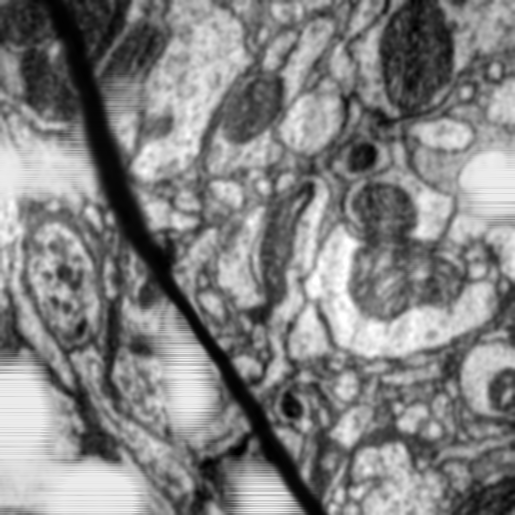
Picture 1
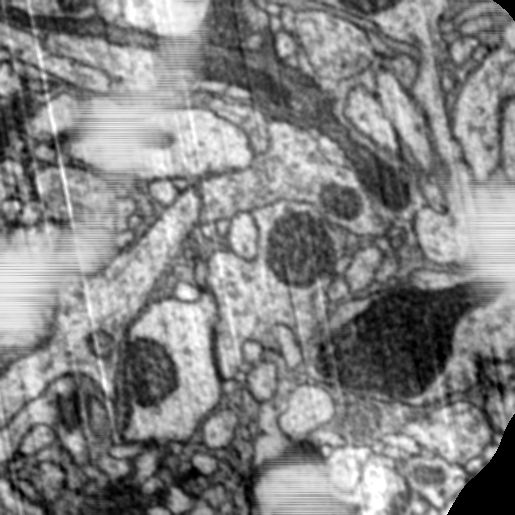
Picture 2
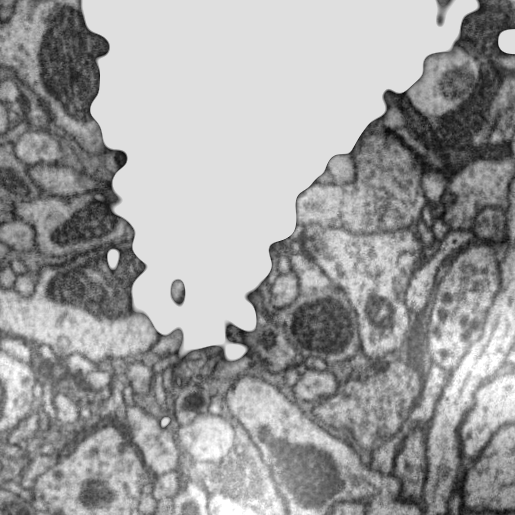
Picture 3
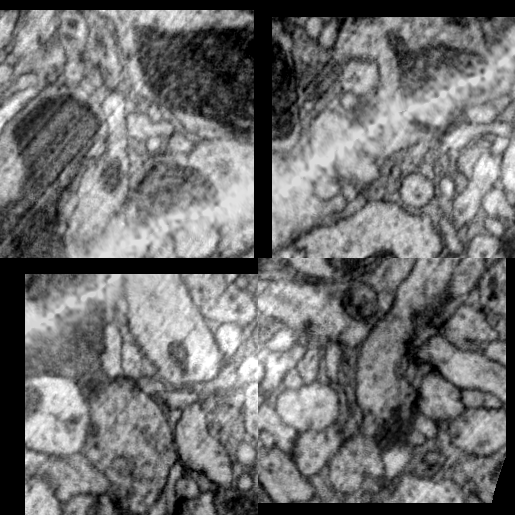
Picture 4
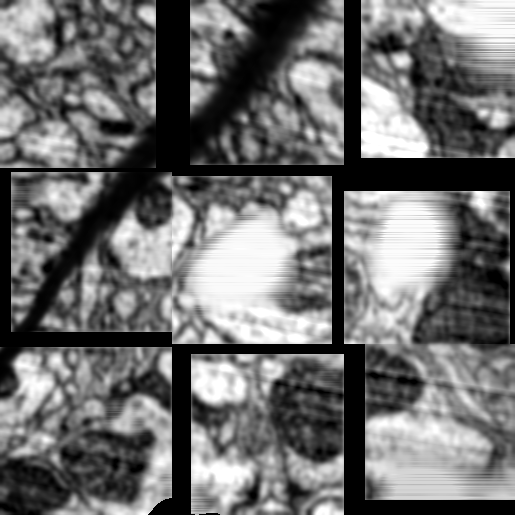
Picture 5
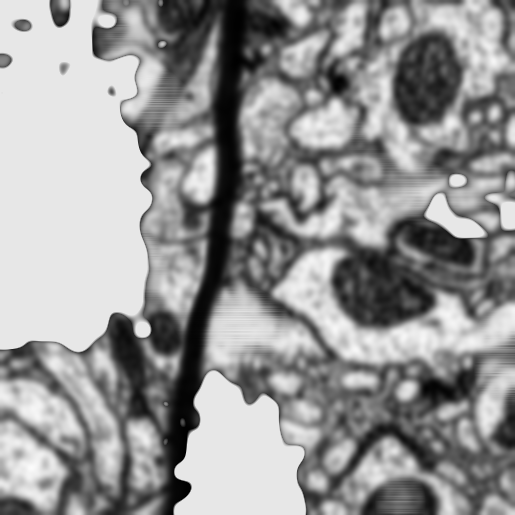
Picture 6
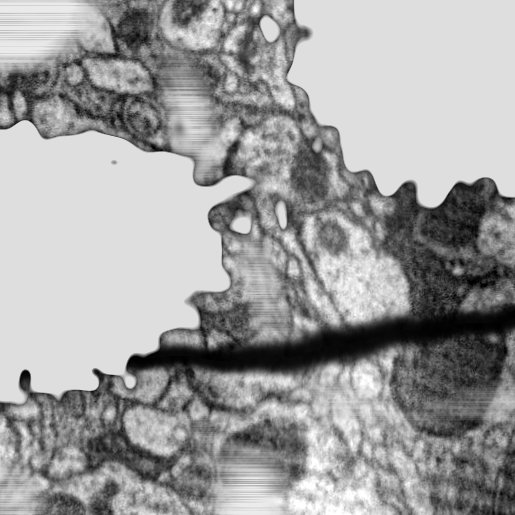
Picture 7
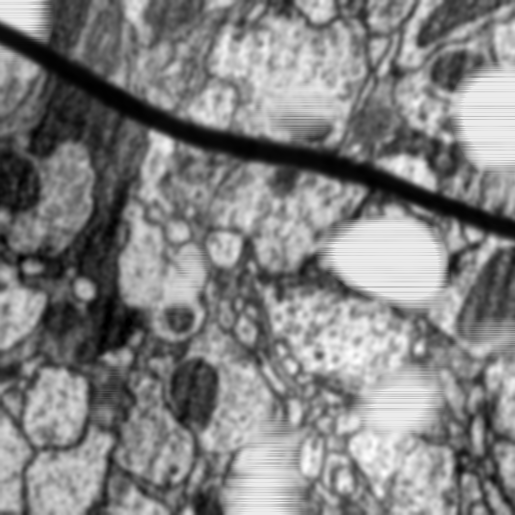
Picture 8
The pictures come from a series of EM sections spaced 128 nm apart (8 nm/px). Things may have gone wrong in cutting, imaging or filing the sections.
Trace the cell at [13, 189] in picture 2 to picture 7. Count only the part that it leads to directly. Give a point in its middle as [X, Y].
[123, 77]

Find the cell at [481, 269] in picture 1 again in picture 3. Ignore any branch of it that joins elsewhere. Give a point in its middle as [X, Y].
[25, 286]

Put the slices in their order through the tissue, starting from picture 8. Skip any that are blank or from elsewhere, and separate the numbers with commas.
8, 7, 5, 4, 2, 6, 3, 1

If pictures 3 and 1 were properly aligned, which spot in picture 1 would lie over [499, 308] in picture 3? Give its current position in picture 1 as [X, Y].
[30, 300]

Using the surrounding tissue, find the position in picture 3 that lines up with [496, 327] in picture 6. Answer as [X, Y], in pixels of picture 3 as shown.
[15, 313]

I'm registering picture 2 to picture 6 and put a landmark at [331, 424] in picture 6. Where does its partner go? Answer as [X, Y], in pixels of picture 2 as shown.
[275, 428]

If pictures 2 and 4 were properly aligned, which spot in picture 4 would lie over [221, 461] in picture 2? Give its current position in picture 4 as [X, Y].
[435, 171]

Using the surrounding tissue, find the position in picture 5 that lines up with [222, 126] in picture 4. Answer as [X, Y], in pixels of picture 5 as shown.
[318, 363]

